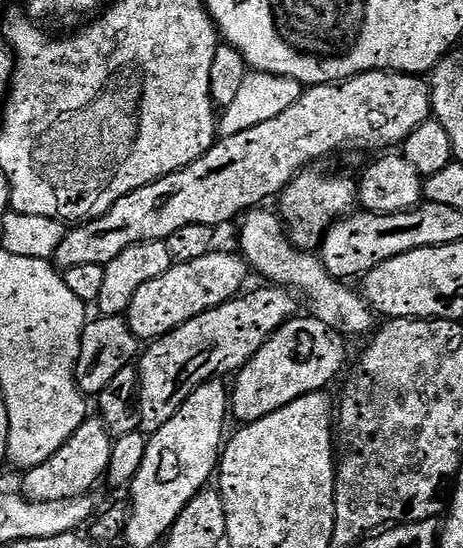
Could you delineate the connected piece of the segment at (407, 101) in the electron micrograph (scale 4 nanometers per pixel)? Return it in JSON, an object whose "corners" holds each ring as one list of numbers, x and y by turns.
{"corners":[[374,70,340,82,306,87,297,104,285,108,281,116,265,120,265,124,257,124,257,128,249,128,249,132,237,132,237,136,228,138,220,137,209,148,209,152,193,160,193,164,189,164,184,170,173,172,145,188,137,188,137,192,129,192,129,196,117,200,117,204,113,204,113,208,99,218,89,218,86,222,72,225,57,247,54,265,60,271,78,268,81,264,107,266,109,260,121,256,125,248,142,242,164,241,173,236,177,228,185,228,185,224,222,228,226,222,234,223,247,211,262,207,266,198,274,199,282,194,283,189,298,174,318,163,315,162,318,158,323,158,334,150,343,150,346,146,364,146,367,150,375,150,374,152,387,152,392,148,402,147,408,136,421,128,421,124,425,124,430,117,431,83,418,74]]}

